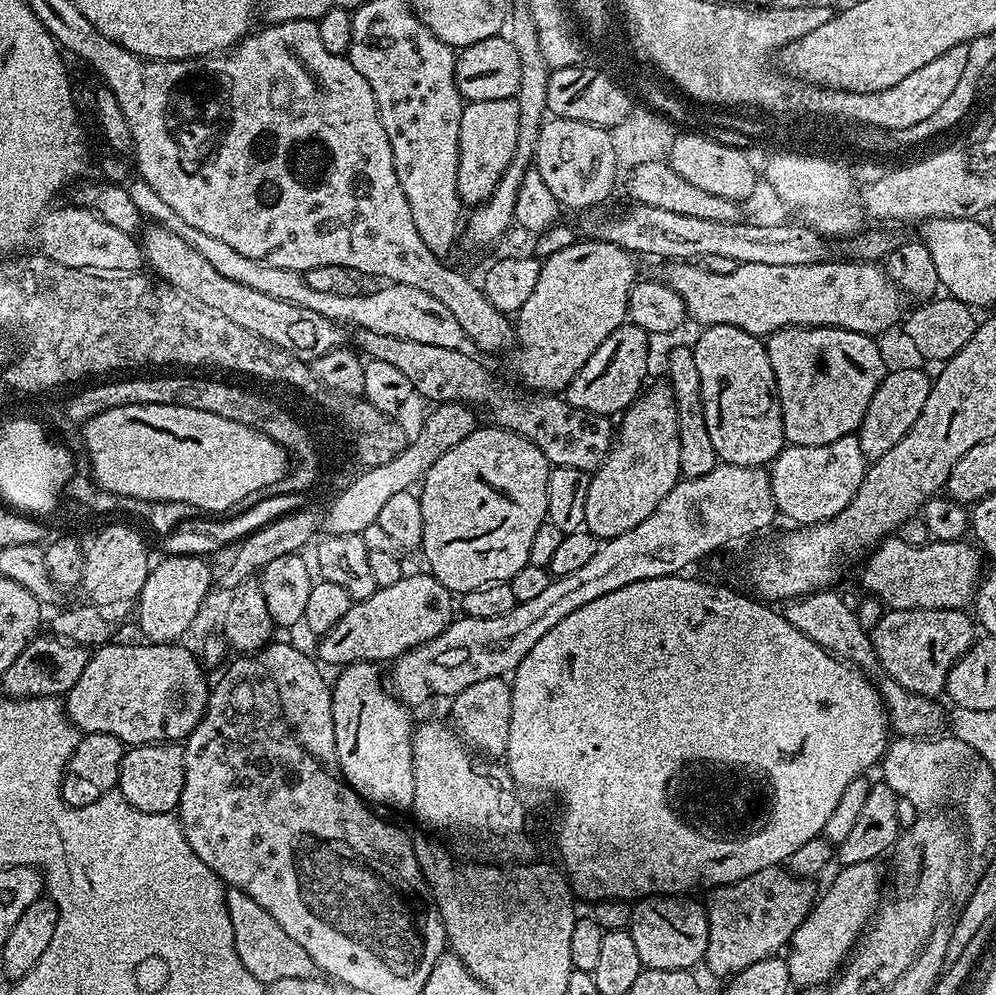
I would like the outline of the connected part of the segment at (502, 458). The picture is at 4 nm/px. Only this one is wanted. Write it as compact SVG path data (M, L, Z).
M495 426L477 427L475 432L469 434L462 442L459 442L453 449L447 450L442 458L438 458L427 473L425 473L422 483L418 488L420 498L420 509L422 510L422 538L420 548L424 552L424 560L428 563L427 571L437 580L446 586L453 594L463 594L470 590L485 588L488 584L499 584L508 582L518 570L528 565L528 555L530 554L530 542L534 542L534 533L538 526L546 523L548 511L546 510L546 486L548 485L548 473L550 465L548 459L526 438L522 438L517 432L509 432L506 428Z

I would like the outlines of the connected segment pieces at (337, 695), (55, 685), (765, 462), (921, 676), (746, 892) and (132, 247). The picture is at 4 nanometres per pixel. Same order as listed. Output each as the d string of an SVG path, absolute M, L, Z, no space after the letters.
M375 663L345 664L340 677L331 685L334 714L335 763L339 775L360 799L384 808L411 809L414 802L414 758L412 733L414 723L409 705L386 687Z
M55 634L37 635L14 658L10 670L2 677L2 684L9 697L18 700L27 700L29 696L54 696L63 697L82 678L82 670L88 665L89 649L82 644L71 643Z
M709 324L701 332L704 333L697 338L696 344L693 343L691 345L692 358L690 364L691 367L698 370L700 393L702 394L704 413L706 414L706 430L710 430L710 442L714 442L714 450L717 457L725 464L746 466L747 468L759 468L771 465L779 452L786 447L786 441L784 439L784 419L782 418L782 410L780 409L780 395L776 393L776 379L774 378L774 370L770 366L770 358L768 357L765 341L754 334L746 334L746 330L738 330L738 326L726 326L725 324Z
M894 608L885 611L878 626L870 629L870 635L876 656L880 660L880 667L886 673L887 679L898 682L903 688L919 696L936 698L939 697L939 692L945 691L950 670L966 655L974 643L972 624L974 628L973 617L962 608L954 610L926 610L925 608L898 610Z
M777 866L758 870L758 874L750 874L750 878L742 878L742 882L727 884L715 889L706 900L708 914L708 941L703 963L716 976L731 978L746 970L746 966L754 966L754 962L762 962L762 958L777 955L791 941L794 930L802 926L808 916L818 892L812 889L813 881L797 876L783 867Z
M54 206L41 216L34 233L35 243L40 243L39 255L49 256L54 262L71 268L139 272L145 267L143 247L133 233L118 230L118 226L110 226L110 222L88 208L71 207Z

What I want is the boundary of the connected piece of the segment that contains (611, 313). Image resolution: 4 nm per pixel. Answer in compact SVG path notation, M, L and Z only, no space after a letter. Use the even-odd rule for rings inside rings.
M584 238L550 254L541 263L534 294L526 298L526 306L520 308L514 320L514 340L518 345L515 349L516 372L525 389L556 394L567 388L582 366L586 366L590 354L594 354L594 350L598 350L598 346L602 346L602 342L628 320L630 290L638 279L636 264L632 260L635 260L633 253L616 244Z

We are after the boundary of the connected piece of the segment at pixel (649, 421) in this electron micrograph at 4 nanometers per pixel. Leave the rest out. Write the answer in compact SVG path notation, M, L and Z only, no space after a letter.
M671 383L645 387L632 405L624 409L619 420L612 449L591 473L590 494L586 494L584 528L601 542L634 530L638 522L646 522L658 502L662 502L681 479L678 410Z

